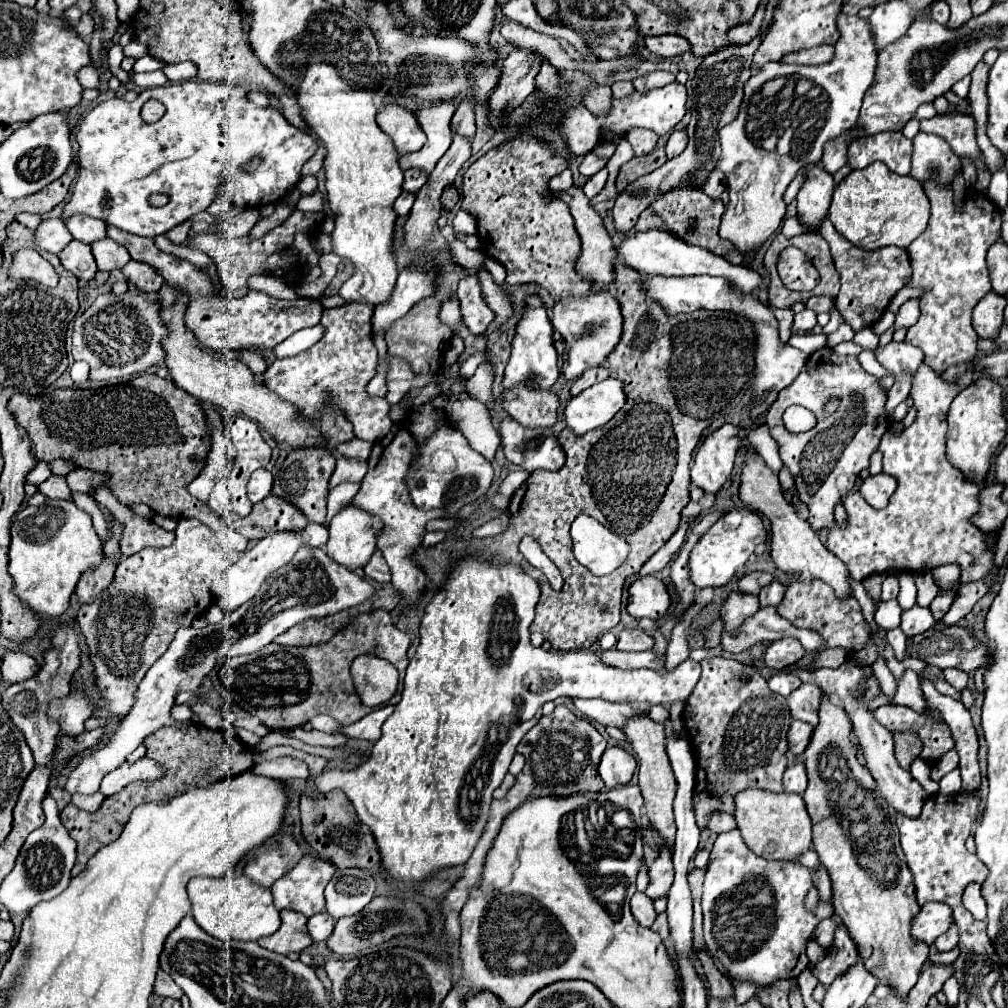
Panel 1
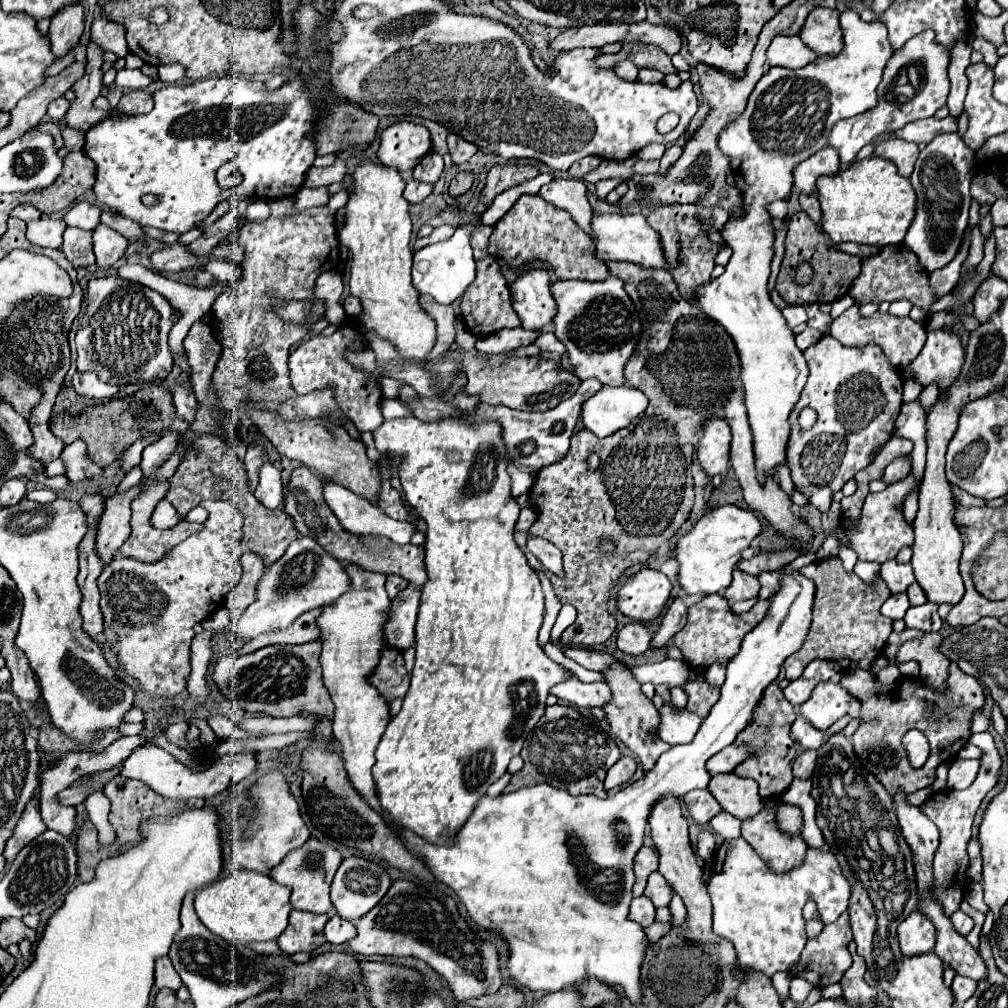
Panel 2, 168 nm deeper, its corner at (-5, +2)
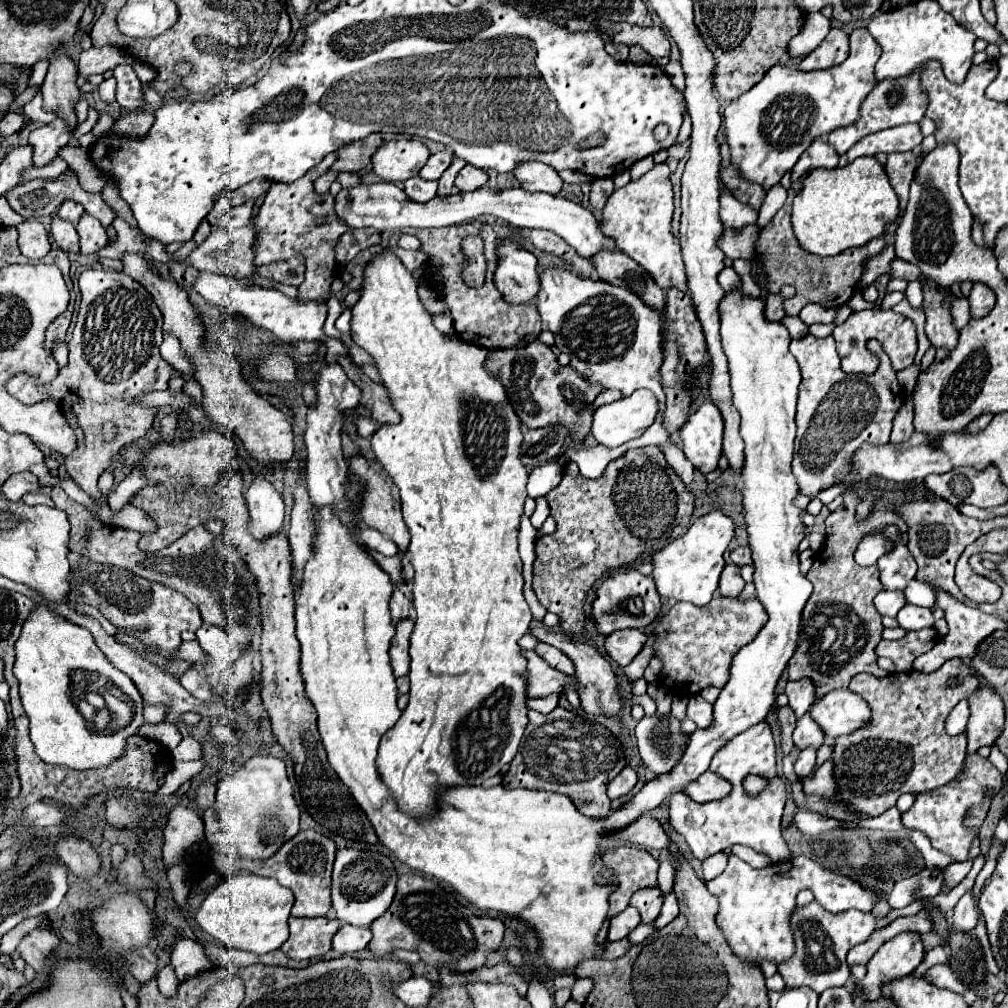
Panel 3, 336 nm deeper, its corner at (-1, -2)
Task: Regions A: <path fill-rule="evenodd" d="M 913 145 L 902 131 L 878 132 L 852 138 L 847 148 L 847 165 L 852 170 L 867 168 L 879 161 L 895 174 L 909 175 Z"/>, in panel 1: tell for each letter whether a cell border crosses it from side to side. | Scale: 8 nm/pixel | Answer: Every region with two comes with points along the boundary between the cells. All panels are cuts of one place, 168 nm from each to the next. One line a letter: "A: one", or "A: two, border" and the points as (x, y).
A: one

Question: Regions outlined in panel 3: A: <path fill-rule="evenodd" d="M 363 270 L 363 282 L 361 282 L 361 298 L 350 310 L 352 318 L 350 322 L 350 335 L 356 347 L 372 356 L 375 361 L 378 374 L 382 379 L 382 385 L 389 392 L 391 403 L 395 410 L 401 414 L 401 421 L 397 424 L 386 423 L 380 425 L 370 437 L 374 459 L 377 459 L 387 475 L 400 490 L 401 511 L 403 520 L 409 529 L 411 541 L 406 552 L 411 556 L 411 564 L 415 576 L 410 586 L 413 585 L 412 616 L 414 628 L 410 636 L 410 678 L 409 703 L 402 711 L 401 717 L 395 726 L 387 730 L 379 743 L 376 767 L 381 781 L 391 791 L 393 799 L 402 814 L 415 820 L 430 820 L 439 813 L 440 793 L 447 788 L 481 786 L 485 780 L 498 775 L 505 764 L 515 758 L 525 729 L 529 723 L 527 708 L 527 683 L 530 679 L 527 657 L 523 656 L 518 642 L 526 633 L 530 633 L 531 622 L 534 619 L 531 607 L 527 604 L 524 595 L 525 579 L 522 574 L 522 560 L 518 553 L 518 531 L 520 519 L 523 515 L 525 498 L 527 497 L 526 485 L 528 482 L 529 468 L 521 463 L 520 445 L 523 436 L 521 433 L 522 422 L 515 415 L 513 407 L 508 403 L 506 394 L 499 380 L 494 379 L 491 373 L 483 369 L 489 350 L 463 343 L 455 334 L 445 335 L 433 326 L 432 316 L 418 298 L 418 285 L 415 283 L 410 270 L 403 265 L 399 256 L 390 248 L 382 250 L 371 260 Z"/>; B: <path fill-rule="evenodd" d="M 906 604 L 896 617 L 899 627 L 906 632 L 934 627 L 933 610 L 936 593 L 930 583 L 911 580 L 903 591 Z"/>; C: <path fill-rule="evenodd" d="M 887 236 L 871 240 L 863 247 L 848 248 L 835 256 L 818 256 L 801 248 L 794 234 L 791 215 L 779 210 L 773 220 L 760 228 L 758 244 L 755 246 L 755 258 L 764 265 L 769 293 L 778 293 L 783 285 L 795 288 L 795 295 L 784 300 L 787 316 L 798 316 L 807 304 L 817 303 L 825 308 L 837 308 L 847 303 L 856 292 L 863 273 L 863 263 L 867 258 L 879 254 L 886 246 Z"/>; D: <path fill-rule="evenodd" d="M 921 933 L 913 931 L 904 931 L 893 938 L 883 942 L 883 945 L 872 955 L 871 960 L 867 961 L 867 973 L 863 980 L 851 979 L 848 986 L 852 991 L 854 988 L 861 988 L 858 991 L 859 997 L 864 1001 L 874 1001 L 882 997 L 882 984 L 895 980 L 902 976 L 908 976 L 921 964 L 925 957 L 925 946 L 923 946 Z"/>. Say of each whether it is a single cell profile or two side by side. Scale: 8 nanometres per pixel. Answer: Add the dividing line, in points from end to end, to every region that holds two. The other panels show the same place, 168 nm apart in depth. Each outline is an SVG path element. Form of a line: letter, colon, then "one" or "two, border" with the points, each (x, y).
A: one
B: two, border (906, 603), (920, 606), (933, 609)
C: one
D: one

